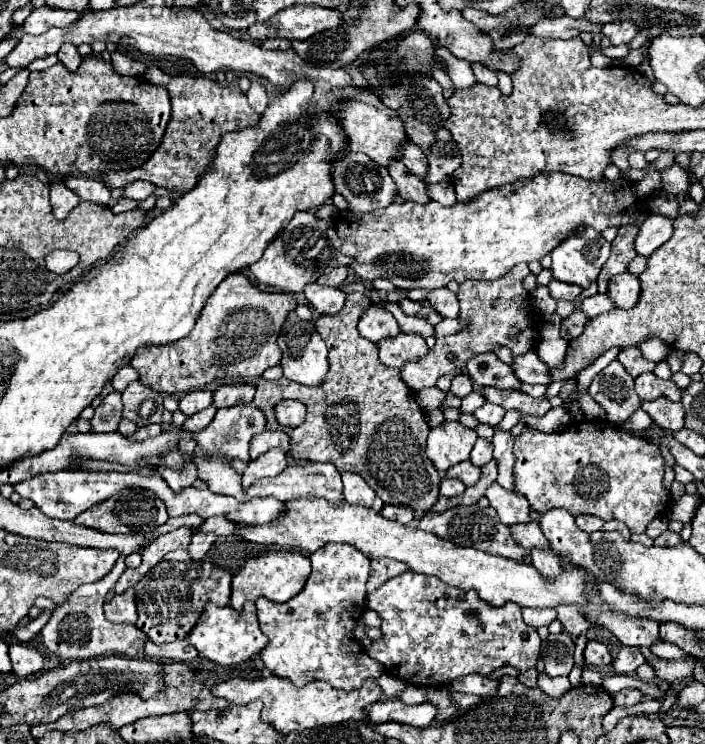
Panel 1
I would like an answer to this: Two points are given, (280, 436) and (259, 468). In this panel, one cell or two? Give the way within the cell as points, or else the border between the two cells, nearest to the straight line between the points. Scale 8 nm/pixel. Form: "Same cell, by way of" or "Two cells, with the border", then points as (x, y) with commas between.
Two cells, with the border (251, 460), (257, 459), (260, 455), (263, 455), (264, 453), (267, 453), (268, 451), (277, 448), (283, 449), (289, 456)

